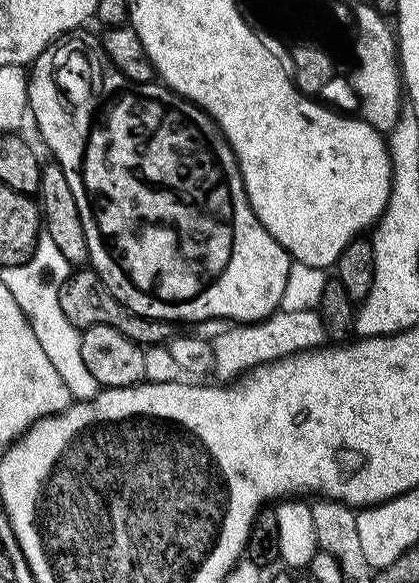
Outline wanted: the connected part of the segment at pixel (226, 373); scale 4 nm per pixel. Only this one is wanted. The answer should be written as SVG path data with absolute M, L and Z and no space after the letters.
M277 310L272 312L267 319L253 324L237 324L229 326L215 337L211 338L213 374L217 375L217 380L229 382L239 378L244 372L260 367L262 364L272 363L282 356L292 355L296 351L312 350L315 347L323 346L328 339L324 320L317 310L302 310L301 312L287 312Z

